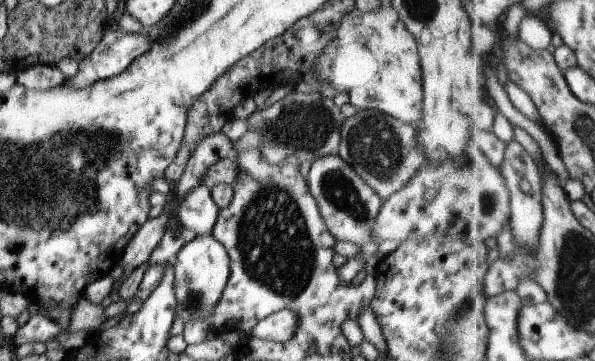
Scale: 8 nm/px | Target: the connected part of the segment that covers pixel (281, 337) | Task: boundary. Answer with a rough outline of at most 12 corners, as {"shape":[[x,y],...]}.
{"shape":[[288,309],[259,321],[251,337],[286,343],[299,318]]}

